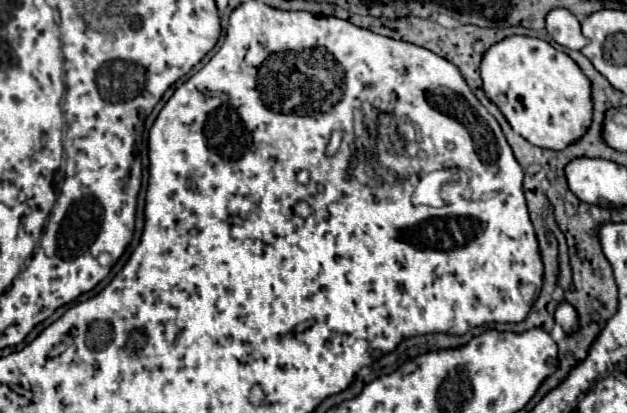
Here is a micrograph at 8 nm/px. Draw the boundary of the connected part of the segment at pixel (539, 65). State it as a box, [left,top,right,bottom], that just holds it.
[480,35,592,149]

